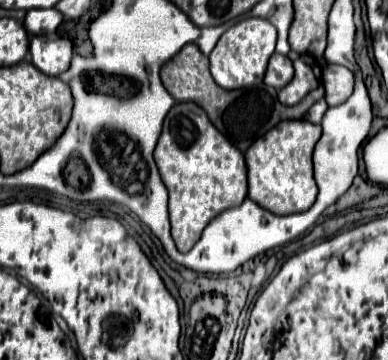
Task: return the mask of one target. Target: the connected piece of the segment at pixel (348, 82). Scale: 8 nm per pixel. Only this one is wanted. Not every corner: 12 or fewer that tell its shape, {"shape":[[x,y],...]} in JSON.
{"shape":[[338,64],[322,68],[328,106],[346,102],[352,72]]}

